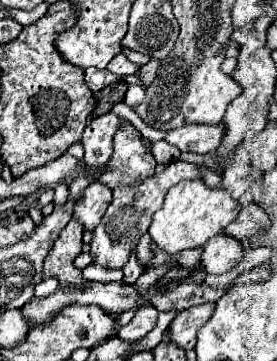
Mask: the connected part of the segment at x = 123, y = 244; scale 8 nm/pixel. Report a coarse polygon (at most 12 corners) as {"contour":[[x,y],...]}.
{"contour":[[172,162],[118,186],[92,232],[92,264],[122,270],[166,192],[200,180],[202,166]]}

